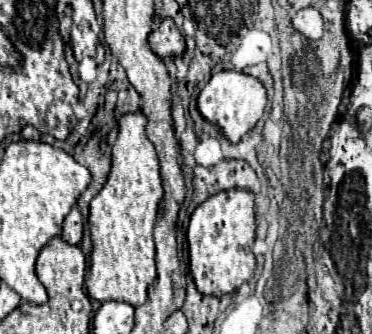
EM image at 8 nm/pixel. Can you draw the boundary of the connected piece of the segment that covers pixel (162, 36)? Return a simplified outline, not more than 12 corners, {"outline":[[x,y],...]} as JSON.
{"outline":[[172,19],[148,37],[160,57],[182,57],[186,43]]}

